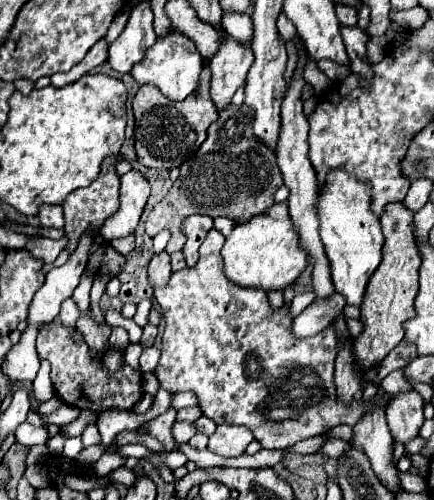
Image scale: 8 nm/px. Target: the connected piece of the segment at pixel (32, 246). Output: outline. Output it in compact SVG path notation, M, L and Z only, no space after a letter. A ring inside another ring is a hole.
M66 235L59 240L29 237L26 249L33 257L41 259L46 264L53 264L67 243Z

